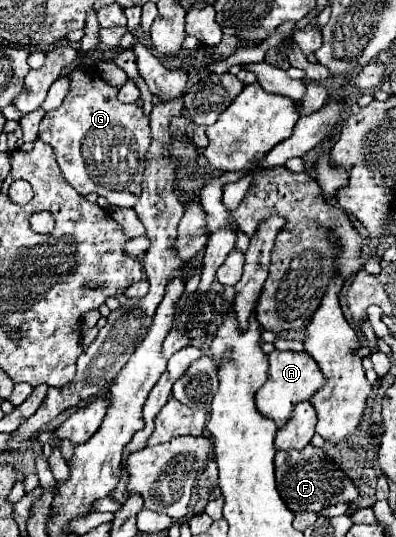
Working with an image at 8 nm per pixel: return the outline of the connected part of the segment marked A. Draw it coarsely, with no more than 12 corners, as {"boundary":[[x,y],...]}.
{"boundary":[[274,350],[256,408],[284,428],[324,386],[306,352]]}

